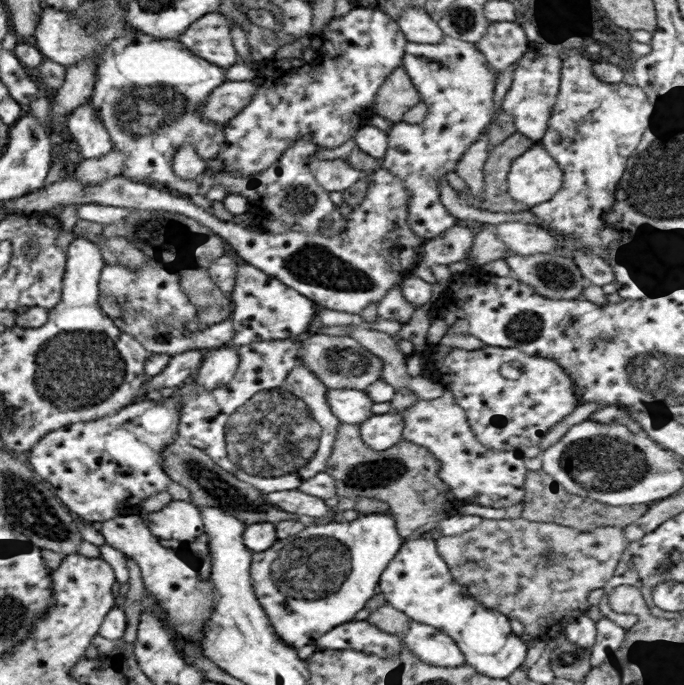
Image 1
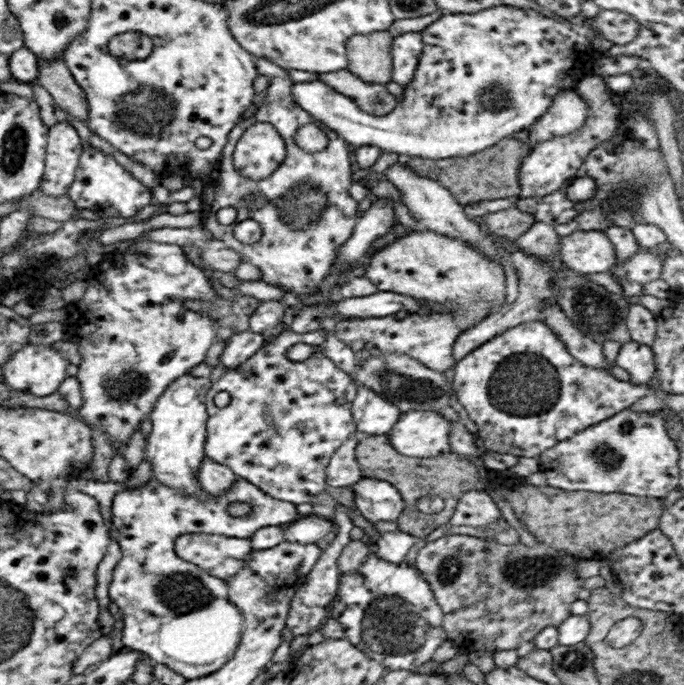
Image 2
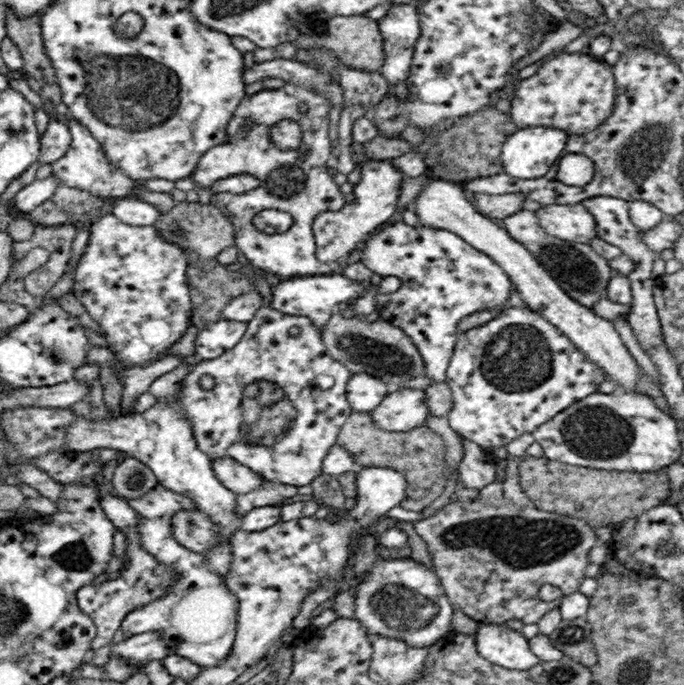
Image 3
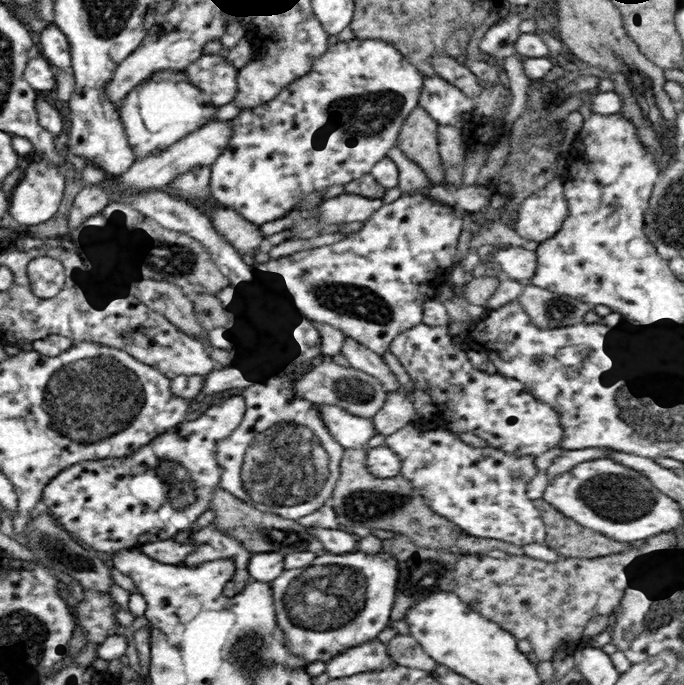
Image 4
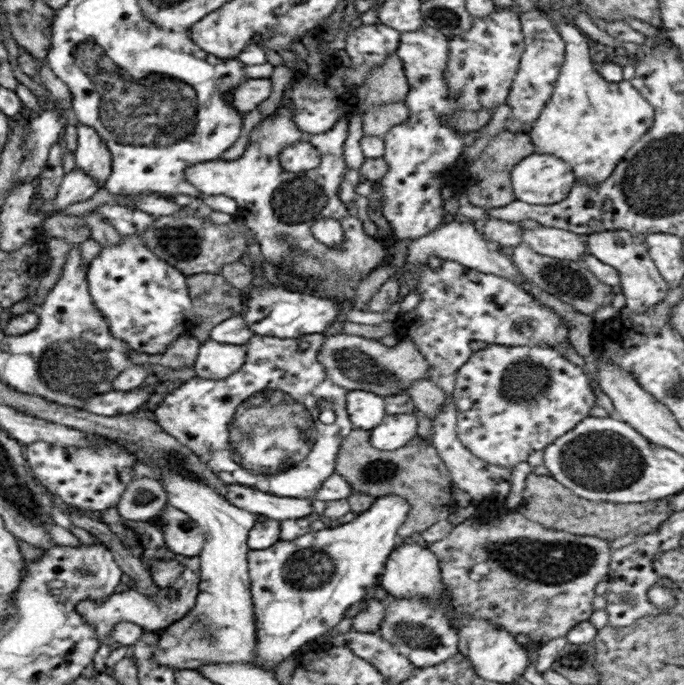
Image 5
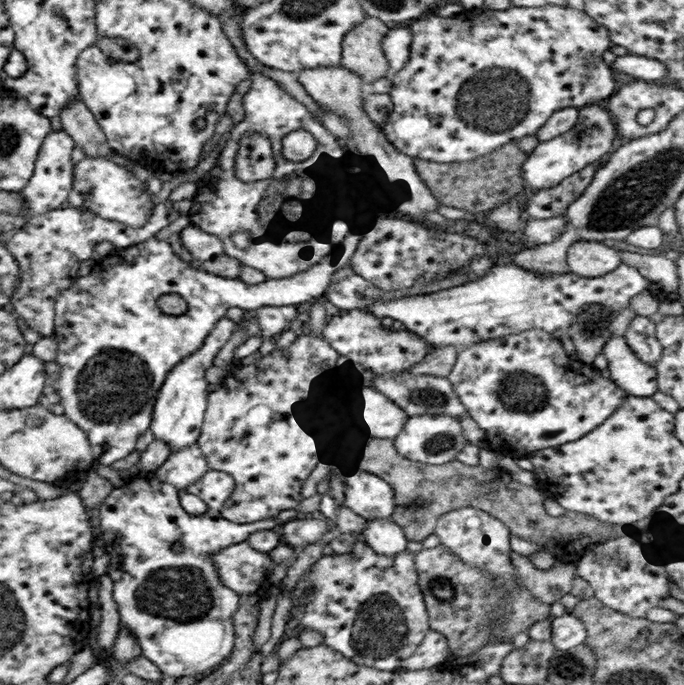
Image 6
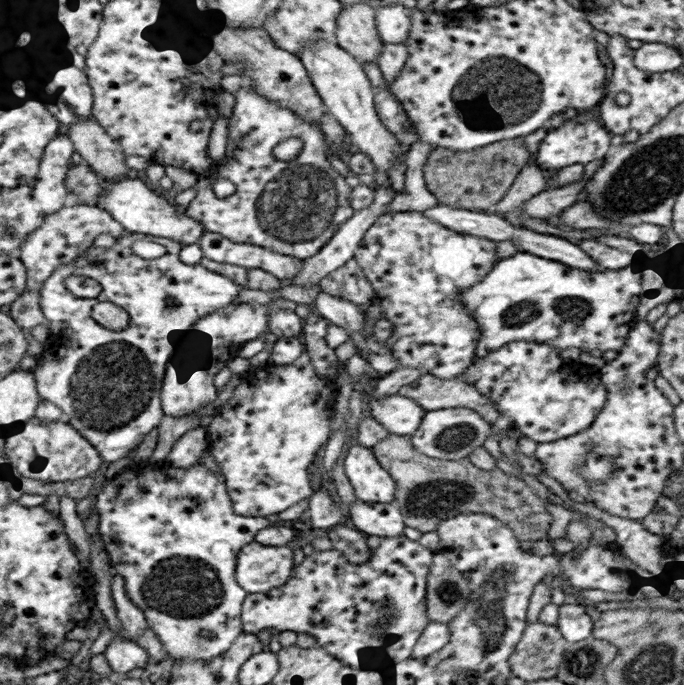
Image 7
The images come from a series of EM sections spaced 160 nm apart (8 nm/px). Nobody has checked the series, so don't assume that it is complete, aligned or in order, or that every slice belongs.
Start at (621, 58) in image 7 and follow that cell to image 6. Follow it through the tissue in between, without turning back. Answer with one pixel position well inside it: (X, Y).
(667, 103)

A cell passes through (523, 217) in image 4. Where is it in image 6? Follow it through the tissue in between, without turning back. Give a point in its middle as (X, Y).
(551, 162)

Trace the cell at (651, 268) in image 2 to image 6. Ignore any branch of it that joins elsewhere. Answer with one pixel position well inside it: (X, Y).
(509, 300)

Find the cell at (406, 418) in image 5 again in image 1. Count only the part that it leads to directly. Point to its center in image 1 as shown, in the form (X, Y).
(380, 432)

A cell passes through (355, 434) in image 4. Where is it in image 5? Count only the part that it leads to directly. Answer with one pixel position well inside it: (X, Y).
(366, 410)

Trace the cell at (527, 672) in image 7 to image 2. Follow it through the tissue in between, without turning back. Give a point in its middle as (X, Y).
(539, 663)

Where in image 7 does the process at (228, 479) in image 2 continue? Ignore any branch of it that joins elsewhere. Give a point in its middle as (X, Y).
(185, 453)

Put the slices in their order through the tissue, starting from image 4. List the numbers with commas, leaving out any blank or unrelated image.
4, 1, 5, 3, 2, 6, 7

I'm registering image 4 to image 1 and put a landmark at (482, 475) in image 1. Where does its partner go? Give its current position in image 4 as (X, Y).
(494, 506)

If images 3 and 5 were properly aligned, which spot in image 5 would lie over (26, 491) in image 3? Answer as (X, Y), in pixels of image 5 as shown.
(30, 503)

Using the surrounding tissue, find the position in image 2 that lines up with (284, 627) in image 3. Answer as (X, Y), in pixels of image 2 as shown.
(285, 645)

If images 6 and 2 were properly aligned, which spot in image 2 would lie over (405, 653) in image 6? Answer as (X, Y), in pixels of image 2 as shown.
(412, 649)

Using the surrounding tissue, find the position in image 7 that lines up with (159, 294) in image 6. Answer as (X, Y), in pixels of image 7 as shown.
(163, 291)

